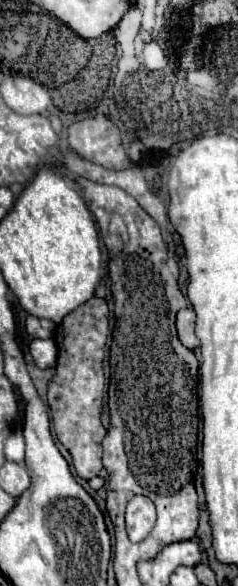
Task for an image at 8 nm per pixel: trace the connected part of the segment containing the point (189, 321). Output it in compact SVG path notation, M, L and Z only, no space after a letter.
M185 308L177 314L177 332L179 332L179 340L183 342L185 348L197 348L199 346L199 338L195 336L195 310L193 308Z

